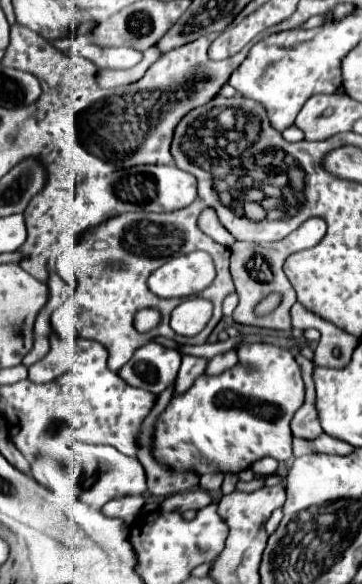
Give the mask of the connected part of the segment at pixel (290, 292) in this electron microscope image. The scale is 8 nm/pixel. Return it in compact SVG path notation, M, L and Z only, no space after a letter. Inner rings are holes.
M313 216L309 220L305 220L299 228L299 232L287 236L285 240L281 242L273 242L273 244L251 244L251 242L235 242L231 246L231 276L233 276L233 282L235 282L235 288L237 288L237 294L239 294L239 304L233 312L233 320L237 324L247 324L247 326L259 326L259 328L271 328L271 330L281 330L281 332L287 332L291 330L291 306L295 304L295 290L291 286L291 282L287 280L285 272L283 272L283 262L289 254L297 252L299 244L319 244L321 238L325 236L325 230L327 230L327 224L323 218L319 216ZM271 292L277 292L281 294L281 304L265 314L265 316L257 316L255 308L257 304L269 296Z

